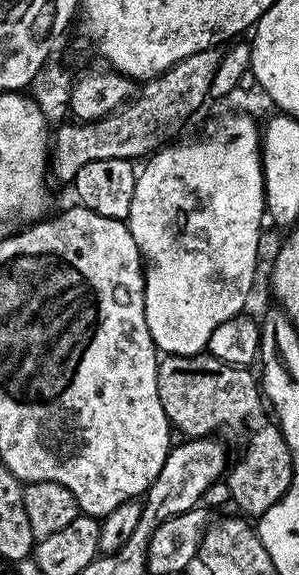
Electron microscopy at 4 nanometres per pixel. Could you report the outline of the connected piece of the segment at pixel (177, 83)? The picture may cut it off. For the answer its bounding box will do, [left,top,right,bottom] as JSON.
[48,48,222,184]

